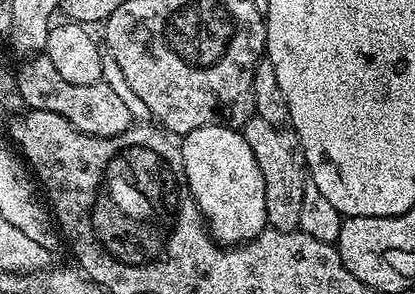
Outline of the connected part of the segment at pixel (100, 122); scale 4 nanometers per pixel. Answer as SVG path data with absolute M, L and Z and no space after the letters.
M34 55L23 61L26 62L22 70L17 70L16 78L19 95L23 97L27 110L39 109L64 115L64 119L68 119L74 129L79 133L87 133L89 137L115 137L130 129L132 118L129 103L112 86L106 85L105 80L91 85L68 83L68 79L62 78L56 72L56 67L52 67L52 59L44 55Z

